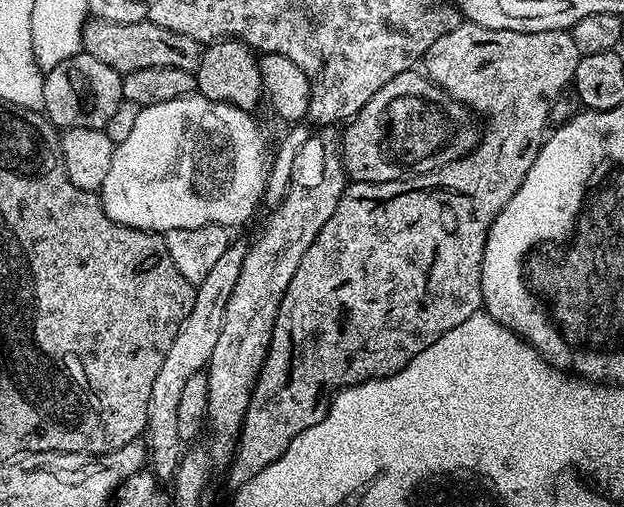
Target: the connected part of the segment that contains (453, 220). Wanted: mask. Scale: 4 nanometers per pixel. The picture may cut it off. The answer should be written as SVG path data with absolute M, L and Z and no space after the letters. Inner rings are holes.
M467 20L463 21L461 26L452 28L452 32L440 36L440 40L436 40L436 44L428 48L424 59L426 77L444 92L451 94L463 106L470 107L475 115L483 114L486 117L486 126L484 122L484 133L481 135L480 144L475 146L465 158L447 161L447 166L442 166L439 170L430 170L427 174L415 172L409 178L398 178L395 182L350 182L347 185L336 204L336 212L332 212L328 224L320 228L316 240L308 248L308 252L304 252L300 260L300 268L296 268L296 276L292 276L288 284L288 292L284 292L284 300L280 304L272 328L270 346L266 349L266 359L262 365L262 371L258 373L258 378L254 381L254 391L250 394L250 403L242 425L242 435L238 438L238 451L235 452L228 471L231 487L237 488L250 482L252 476L256 476L256 472L264 472L264 468L268 468L272 460L276 460L286 451L288 444L292 444L295 436L312 428L312 424L320 424L320 420L324 420L326 413L330 411L331 392L337 392L348 386L359 386L361 382L368 382L371 378L387 378L400 372L420 352L424 352L428 344L444 336L444 332L456 328L456 324L464 324L468 316L477 314L483 309L482 265L490 225L496 220L498 213L506 207L508 200L516 196L520 184L524 184L524 176L528 176L528 168L532 168L544 141L542 128L546 122L548 123L551 105L559 97L558 92L565 86L567 89L573 83L579 57L576 40L572 40L569 29L540 32L493 30L477 26Z

